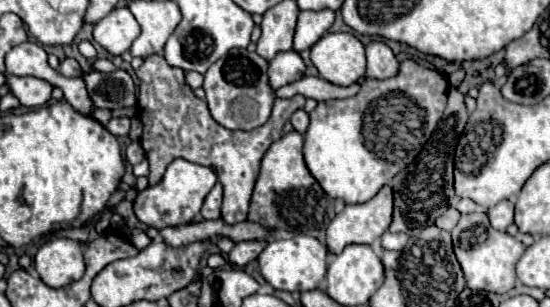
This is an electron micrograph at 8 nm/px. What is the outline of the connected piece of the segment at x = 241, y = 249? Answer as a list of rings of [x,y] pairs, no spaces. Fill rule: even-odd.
[[[242,241],[242,243],[236,243],[234,249],[230,251],[228,255],[228,261],[236,267],[246,267],[248,263],[256,261],[258,255],[262,253],[264,245],[258,243],[258,241]]]

